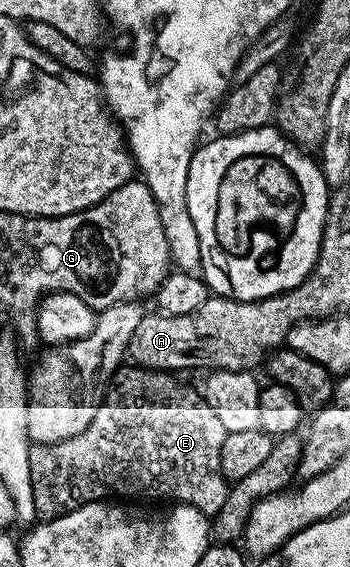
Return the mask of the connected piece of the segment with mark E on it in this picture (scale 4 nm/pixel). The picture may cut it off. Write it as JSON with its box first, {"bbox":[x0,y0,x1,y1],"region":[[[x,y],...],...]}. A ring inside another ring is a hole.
{"bbox":[29,367,231,518],"region":[[[140,367],[118,368],[111,378],[113,386],[105,402],[96,406],[87,431],[65,442],[54,445],[34,444],[29,450],[31,483],[35,491],[38,518],[62,517],[92,501],[106,499],[133,499],[129,497],[154,497],[190,505],[206,515],[218,513],[227,503],[231,485],[225,480],[219,451],[223,451],[225,428],[219,415],[211,411],[204,396],[189,385],[176,381],[176,376],[165,371],[150,371]]]}

